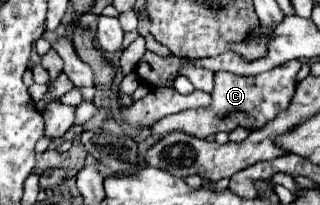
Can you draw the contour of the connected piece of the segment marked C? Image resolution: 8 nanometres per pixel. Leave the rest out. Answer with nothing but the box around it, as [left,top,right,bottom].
[150,60,300,138]

